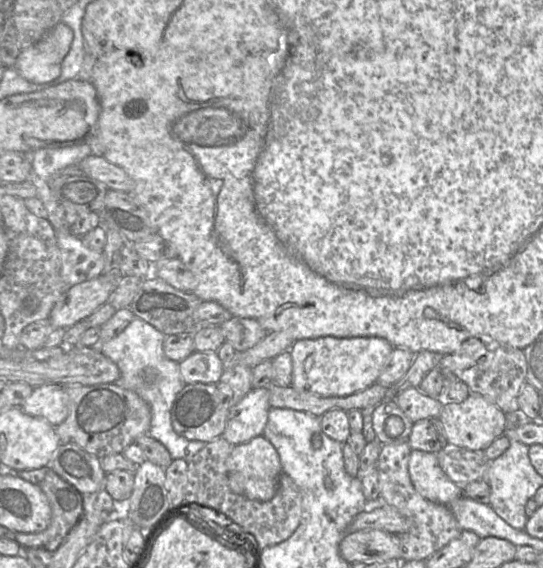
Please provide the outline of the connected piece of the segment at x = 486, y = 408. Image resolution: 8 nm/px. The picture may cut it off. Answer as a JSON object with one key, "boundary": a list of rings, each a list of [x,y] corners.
{"boundary":[[[470,394],[461,402],[446,401],[440,419],[447,442],[469,450],[485,450],[496,438],[504,435],[507,428],[507,414],[481,395]]]}

